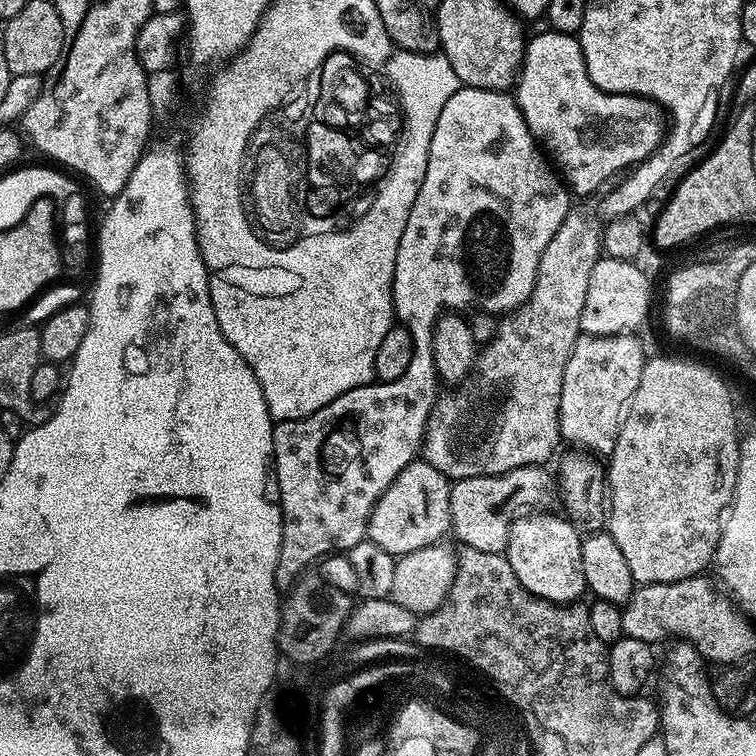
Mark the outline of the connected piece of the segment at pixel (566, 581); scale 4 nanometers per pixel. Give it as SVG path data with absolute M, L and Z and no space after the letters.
M540 510L513 523L506 549L510 570L514 570L518 582L522 582L530 594L555 604L575 604L586 592L582 574L582 536L571 520L550 513Z

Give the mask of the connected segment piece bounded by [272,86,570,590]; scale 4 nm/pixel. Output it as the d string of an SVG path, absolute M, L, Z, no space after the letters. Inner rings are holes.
M462 86L442 106L442 114L438 114L438 126L434 126L434 139L430 141L430 162L426 162L426 178L422 178L422 186L418 186L418 198L414 198L414 206L410 206L410 218L406 218L406 230L402 230L402 242L398 242L398 258L394 262L394 282L392 283L392 310L395 319L399 321L410 338L414 342L414 358L410 358L410 366L406 366L406 374L397 380L386 380L364 384L360 388L351 388L346 394L334 398L322 410L314 410L301 420L282 420L272 430L272 458L274 471L276 473L276 485L280 491L280 509L284 515L282 534L282 550L280 551L280 565L276 571L276 587L281 590L288 590L301 579L300 571L307 566L311 560L324 556L333 548L340 554L347 553L348 549L358 546L368 535L368 520L371 518L372 508L375 507L381 494L394 482L398 473L413 460L421 455L424 447L424 432L428 429L428 415L432 412L432 405L435 404L438 395L438 377L434 366L434 354L432 353L432 335L436 319L448 310L464 310L467 304L476 305L479 311L489 314L507 314L516 311L520 305L530 298L536 281L538 262L542 262L542 254L546 246L550 246L550 238L558 234L558 226L566 218L570 211L568 204L569 189L563 179L558 175L557 169L550 163L549 157L545 155L539 144L530 134L526 122L522 118L522 110L516 105L516 97L511 91L501 90L495 92L489 88L469 88ZM336 444L348 444L344 452L336 448Z

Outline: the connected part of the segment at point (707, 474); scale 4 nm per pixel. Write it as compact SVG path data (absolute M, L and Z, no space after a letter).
M656 356L645 359L642 378L638 382L638 390L634 390L631 400L620 421L620 433L614 442L614 450L606 460L606 531L618 542L622 554L630 566L630 574L641 584L673 584L691 576L699 576L704 567L711 565L716 558L716 547L720 541L720 529L717 517L721 504L728 499L729 488L732 487L733 469L736 468L736 447L733 443L732 411L728 396L731 393L727 384L718 373L696 360L683 360L680 356Z

